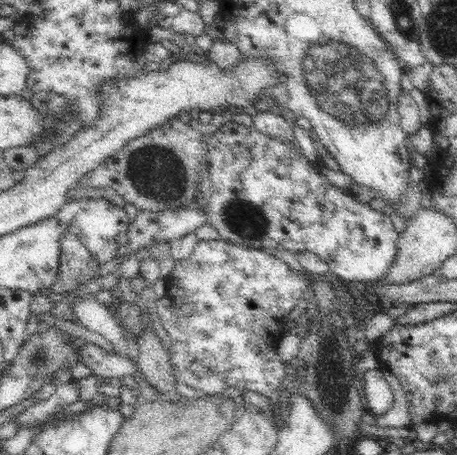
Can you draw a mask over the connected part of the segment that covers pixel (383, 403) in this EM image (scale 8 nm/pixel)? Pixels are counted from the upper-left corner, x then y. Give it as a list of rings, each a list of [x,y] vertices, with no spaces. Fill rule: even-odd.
[[[381,369],[368,370],[363,376],[365,383],[361,385],[363,401],[369,411],[377,416],[386,414],[394,404],[394,394],[381,371]]]

